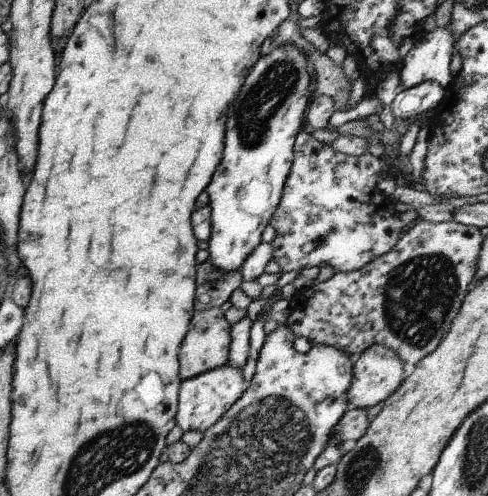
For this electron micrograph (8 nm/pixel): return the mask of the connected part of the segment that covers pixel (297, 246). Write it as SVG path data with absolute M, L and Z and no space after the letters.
M302 129L294 147L294 160L282 191L278 208L270 224L276 230L276 237L270 243L273 259L282 272L300 272L305 268L329 266L336 272L358 270L370 261L390 252L401 239L406 226L398 217L394 205L384 193L377 189L382 173L381 158L374 158L367 152L360 156L337 153L332 145L320 143Z

